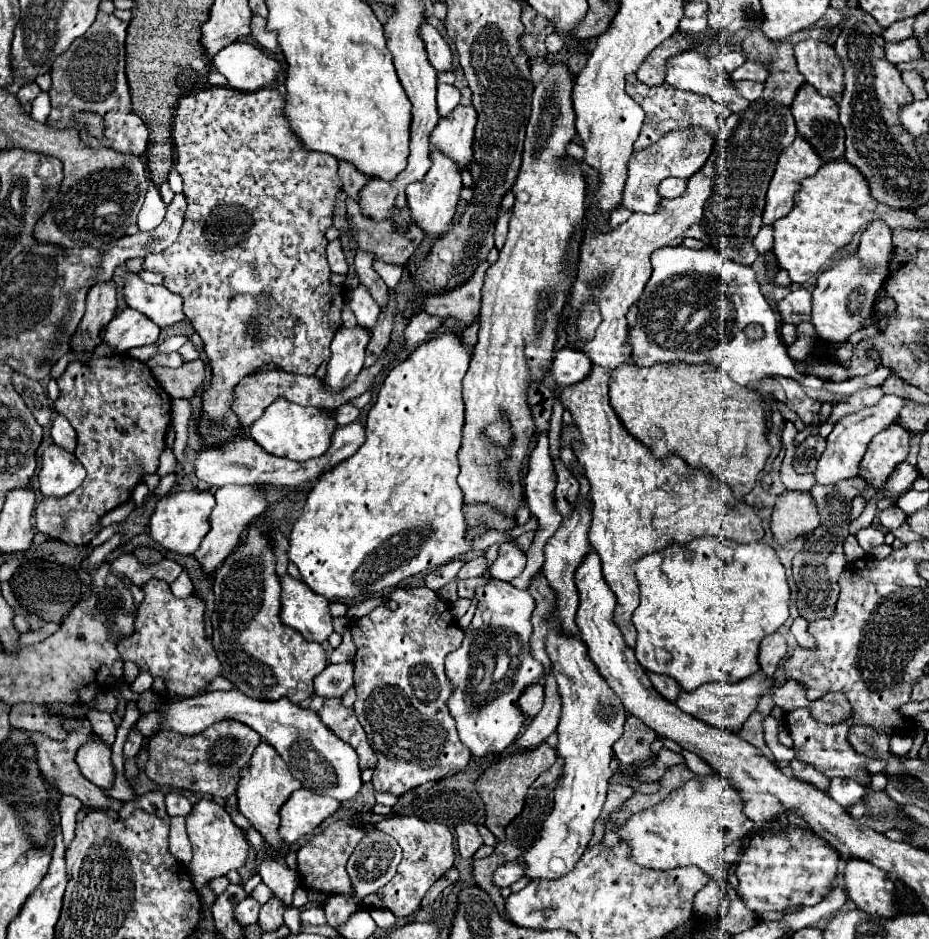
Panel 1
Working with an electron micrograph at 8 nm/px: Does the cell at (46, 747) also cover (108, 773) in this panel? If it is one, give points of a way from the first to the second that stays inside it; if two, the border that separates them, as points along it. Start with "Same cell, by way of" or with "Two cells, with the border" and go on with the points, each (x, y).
Two cells, with the border (90, 739), (87, 739), (77, 749), (75, 763), (76, 766), (79, 766), (79, 771), (91, 783), (102, 789)

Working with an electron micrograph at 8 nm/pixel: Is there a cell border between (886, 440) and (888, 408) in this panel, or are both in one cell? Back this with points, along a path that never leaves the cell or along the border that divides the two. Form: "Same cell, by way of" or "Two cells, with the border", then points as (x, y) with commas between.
Two cells, with the border (858, 476), (859, 463), (863, 460), (863, 455), (865, 455), (871, 439), (887, 427), (895, 425)

